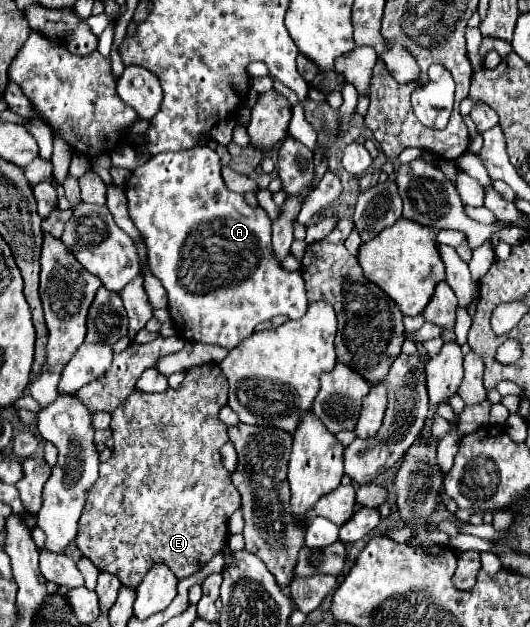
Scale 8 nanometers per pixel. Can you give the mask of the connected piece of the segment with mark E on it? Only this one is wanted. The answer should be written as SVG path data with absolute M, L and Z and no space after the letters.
M203 364L189 368L177 390L169 388L161 394L135 390L113 412L113 458L101 464L99 480L89 490L89 502L79 518L77 546L99 570L115 574L123 586L139 586L157 562L169 564L177 578L191 576L225 546L229 516L241 506L241 496L219 454L221 446L229 442L227 424L219 420L219 410L227 404L227 390L227 378L219 366Z

